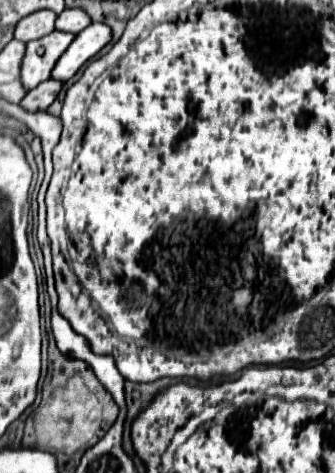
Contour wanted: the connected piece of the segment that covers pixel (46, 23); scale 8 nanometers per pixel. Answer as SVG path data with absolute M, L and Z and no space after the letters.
M38 10L38 12L34 12L34 14L30 14L18 22L14 38L22 40L22 42L44 38L46 34L54 32L56 18L58 18L58 14L54 14L50 10Z

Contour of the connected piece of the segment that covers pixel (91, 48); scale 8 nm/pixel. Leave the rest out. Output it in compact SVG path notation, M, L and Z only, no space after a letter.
M102 22L90 24L86 30L82 30L74 42L68 46L68 50L58 60L56 68L52 70L54 80L70 80L92 56L96 56L108 42L112 40L110 26Z

